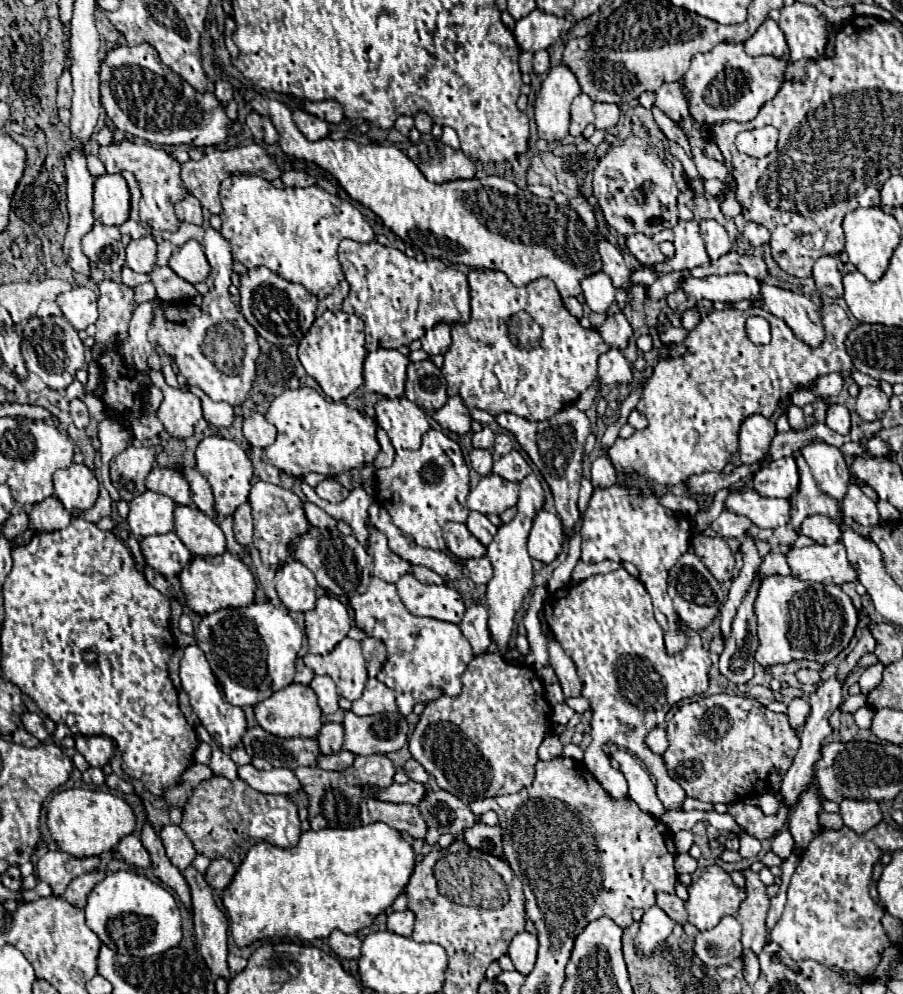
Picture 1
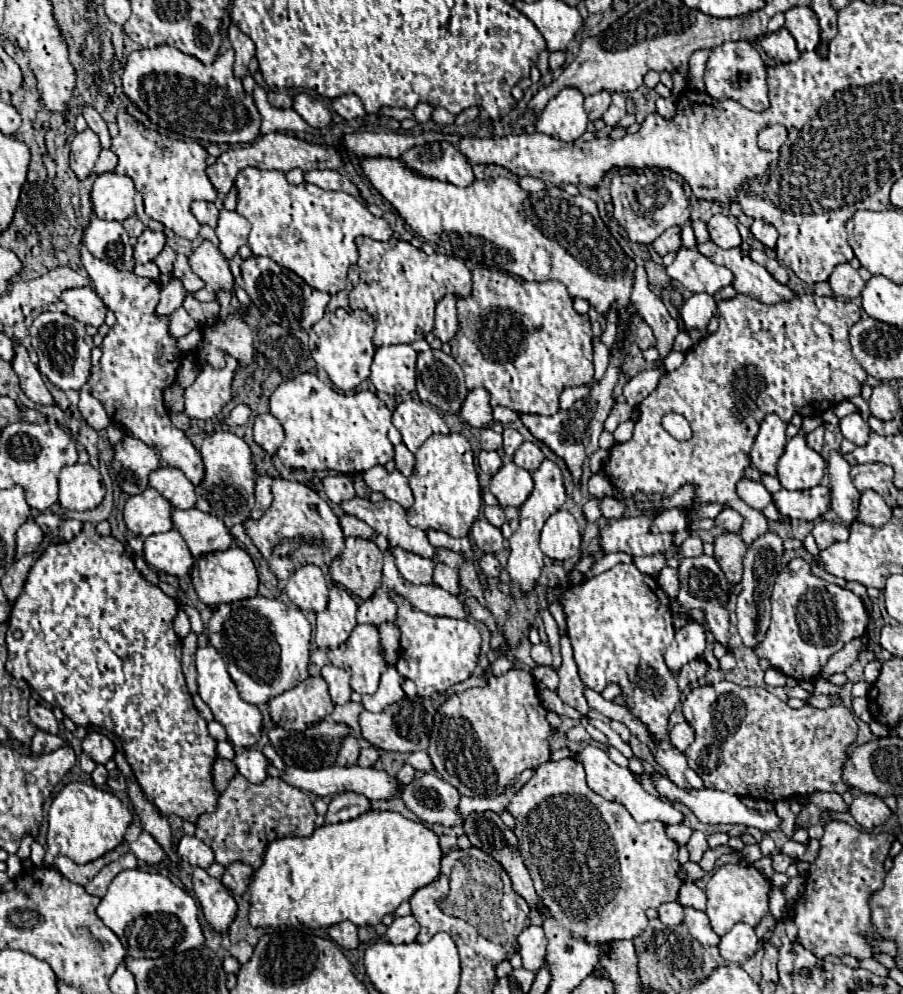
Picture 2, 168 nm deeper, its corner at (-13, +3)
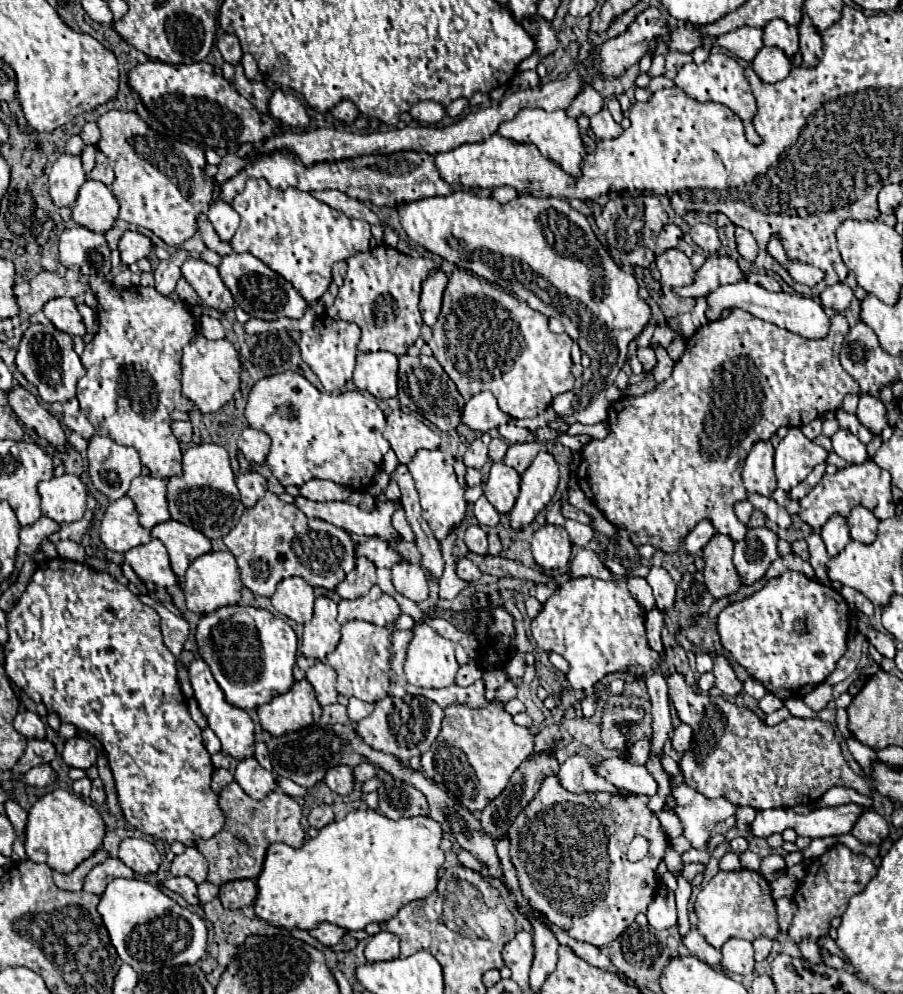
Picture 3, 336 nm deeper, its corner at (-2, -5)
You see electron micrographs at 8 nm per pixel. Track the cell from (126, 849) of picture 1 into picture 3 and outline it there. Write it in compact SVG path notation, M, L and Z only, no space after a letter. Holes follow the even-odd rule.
M132 837L132 839L124 839L120 843L120 853L118 857L122 859L124 865L128 865L136 875L148 875L148 873L156 873L162 857L158 853L158 849L140 837Z

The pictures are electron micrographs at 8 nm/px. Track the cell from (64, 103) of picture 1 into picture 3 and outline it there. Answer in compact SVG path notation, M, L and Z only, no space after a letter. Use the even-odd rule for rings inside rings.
M96 147L96 167L90 173L90 179L94 181L102 181L104 185L110 185L114 181L114 173L106 161L106 155Z

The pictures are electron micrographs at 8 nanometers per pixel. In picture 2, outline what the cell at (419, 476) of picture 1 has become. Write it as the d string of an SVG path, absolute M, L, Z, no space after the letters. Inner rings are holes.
M457 433L433 435L419 447L415 459L415 473L409 477L415 495L413 507L407 511L409 523L423 531L437 529L451 537L465 537L483 505L469 441Z

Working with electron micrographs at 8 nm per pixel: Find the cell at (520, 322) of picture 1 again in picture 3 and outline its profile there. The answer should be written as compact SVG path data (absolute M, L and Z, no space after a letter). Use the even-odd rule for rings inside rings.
M456 269L448 279L448 285L444 289L442 313L436 325L432 327L432 339L428 345L432 345L436 361L456 383L464 399L470 399L480 391L490 391L498 399L500 411L508 413L514 419L536 417L552 403L556 395L566 393L574 387L574 363L570 357L572 339L566 333L552 333L548 329L548 317L528 307L526 301L512 297L512 293L508 293L506 289L482 277L476 277L464 269Z

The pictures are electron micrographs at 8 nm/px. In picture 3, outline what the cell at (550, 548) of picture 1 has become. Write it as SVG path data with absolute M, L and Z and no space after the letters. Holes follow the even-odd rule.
M542 525L536 529L532 537L532 555L546 571L566 569L572 555L572 543L566 529L560 525Z

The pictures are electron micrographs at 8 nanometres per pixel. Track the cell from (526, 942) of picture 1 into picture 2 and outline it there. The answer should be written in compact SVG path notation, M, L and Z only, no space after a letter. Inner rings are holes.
M529 925L527 929L523 929L517 941L519 941L519 953L523 957L523 969L537 973L545 963L545 951L547 951L547 937L543 929Z

